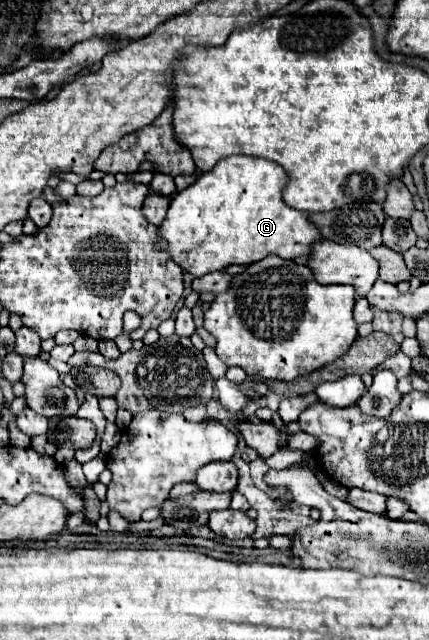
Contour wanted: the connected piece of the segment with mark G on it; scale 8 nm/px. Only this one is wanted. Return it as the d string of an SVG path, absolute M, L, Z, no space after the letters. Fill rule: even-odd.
M229 156L215 164L213 170L203 172L193 186L175 194L163 226L159 226L157 236L167 242L167 252L181 266L181 270L201 278L213 270L225 270L231 264L251 264L259 262L265 256L279 256L293 260L297 256L309 256L311 244L321 238L319 230L307 220L305 212L289 208L283 204L281 190L287 182L285 170L265 158L253 156Z

